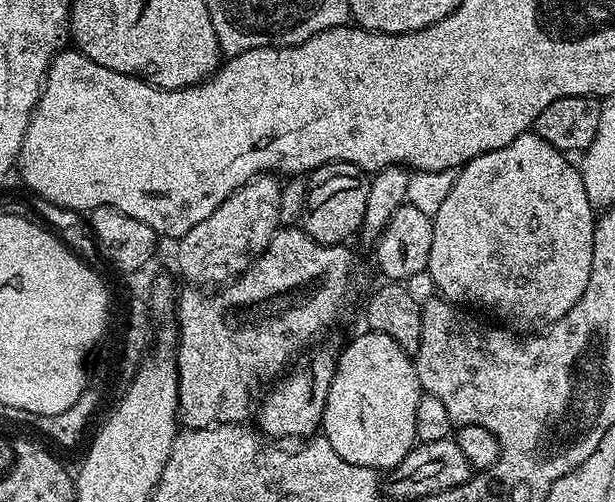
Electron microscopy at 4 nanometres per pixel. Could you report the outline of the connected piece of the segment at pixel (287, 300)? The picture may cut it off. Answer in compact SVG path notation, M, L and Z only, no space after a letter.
M280 227L265 247L263 255L240 276L211 291L200 287L184 287L188 289L181 293L179 290L174 301L174 325L178 330L178 417L184 429L235 425L247 422L253 416L254 402L261 392L260 385L275 382L289 366L299 362L302 354L311 350L319 342L316 340L347 311L348 296L352 293L352 253L348 248L347 244L318 243L300 227Z

